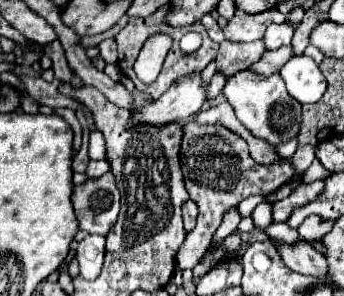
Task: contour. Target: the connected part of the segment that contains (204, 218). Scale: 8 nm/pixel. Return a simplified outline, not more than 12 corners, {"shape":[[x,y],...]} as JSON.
{"shape":[[184,124],[180,164],[198,204],[176,258],[196,266],[222,214],[278,190],[294,174],[280,158],[250,158],[224,126]]}

